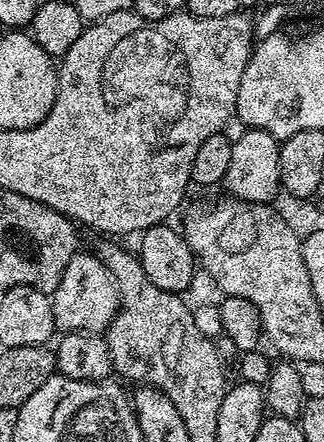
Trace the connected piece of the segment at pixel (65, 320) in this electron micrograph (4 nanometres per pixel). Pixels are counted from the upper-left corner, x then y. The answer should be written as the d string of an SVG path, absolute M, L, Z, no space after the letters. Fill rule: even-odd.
M77 253L74 257L70 257L70 265L66 265L58 285L50 292L50 298L56 331L60 333L69 331L107 332L108 323L116 316L116 308L120 306L120 294L116 292L116 283L113 282L112 275L104 267L104 262L95 253L89 253L89 255Z

